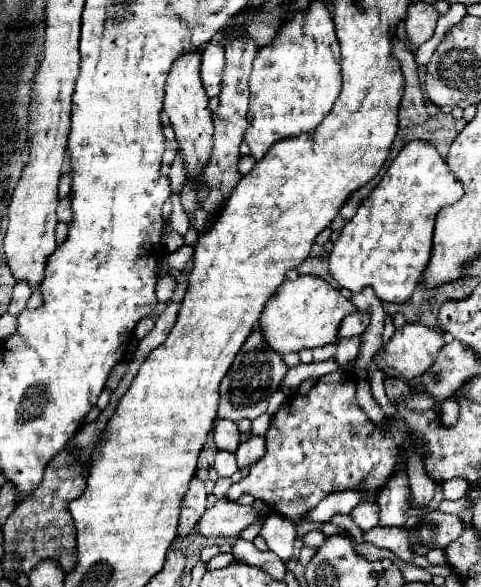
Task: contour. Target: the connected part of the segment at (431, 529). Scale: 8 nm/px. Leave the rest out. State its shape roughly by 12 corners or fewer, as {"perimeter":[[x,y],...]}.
{"perimeter":[[432,511],[412,527],[410,549],[446,549],[462,533],[456,515]]}

